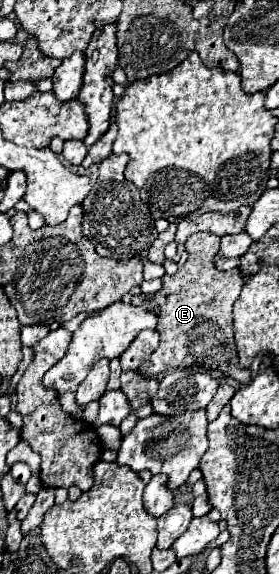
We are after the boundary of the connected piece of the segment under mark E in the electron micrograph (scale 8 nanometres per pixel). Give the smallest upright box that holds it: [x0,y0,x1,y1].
[138,231,248,379]

